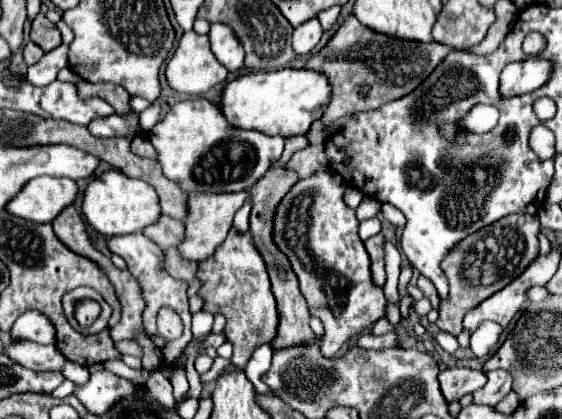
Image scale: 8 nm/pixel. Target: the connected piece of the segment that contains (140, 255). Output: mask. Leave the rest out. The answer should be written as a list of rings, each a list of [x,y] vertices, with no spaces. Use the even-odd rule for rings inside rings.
[[[142,232],[110,238],[110,240],[108,240],[108,250],[110,250],[112,254],[122,256],[122,258],[126,260],[126,264],[128,264],[130,274],[140,282],[142,292],[144,292],[144,296],[146,296],[146,306],[148,306],[148,310],[150,310],[150,312],[144,312],[144,328],[146,328],[148,336],[154,338],[156,344],[158,344],[158,348],[162,350],[164,362],[166,362],[166,364],[172,364],[172,360],[178,358],[178,356],[184,352],[186,344],[188,344],[190,338],[192,338],[192,334],[190,334],[190,310],[188,310],[186,284],[182,284],[180,280],[174,280],[172,276],[166,276],[166,272],[162,272],[162,252],[160,252],[160,248],[158,248],[150,238],[146,238]],[[162,306],[174,308],[174,310],[180,314],[182,322],[184,322],[184,334],[182,334],[178,340],[164,340],[164,338],[158,334],[158,330],[156,330],[156,312],[158,312]]]

